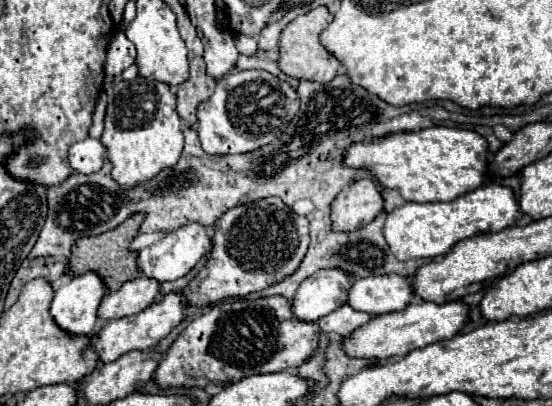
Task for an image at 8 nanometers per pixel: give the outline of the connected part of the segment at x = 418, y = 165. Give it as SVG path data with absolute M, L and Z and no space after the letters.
M426 127L412 133L394 133L368 143L354 143L342 163L368 169L382 187L396 189L406 201L452 201L484 185L488 177L488 143L482 135L456 127Z

